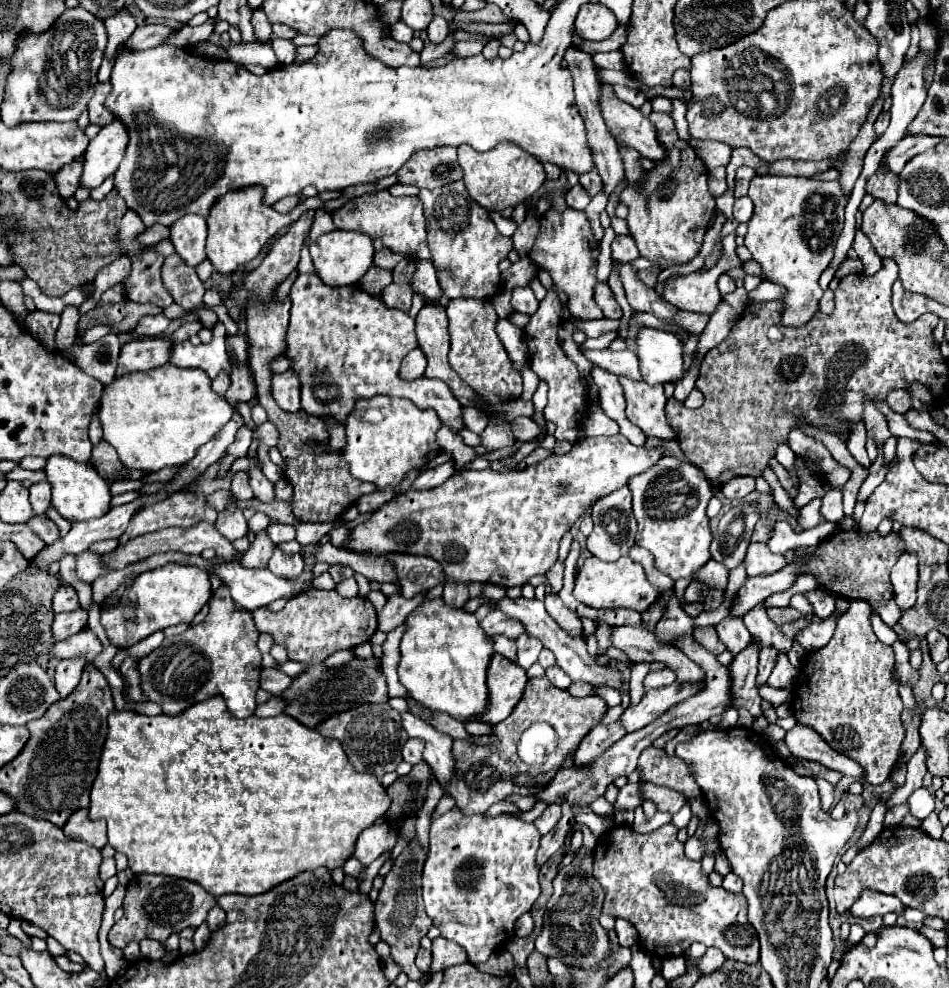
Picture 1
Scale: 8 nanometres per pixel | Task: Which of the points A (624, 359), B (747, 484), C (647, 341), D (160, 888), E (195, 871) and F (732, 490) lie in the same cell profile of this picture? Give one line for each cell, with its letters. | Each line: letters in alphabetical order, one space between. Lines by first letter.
A
B F
C
D
E

